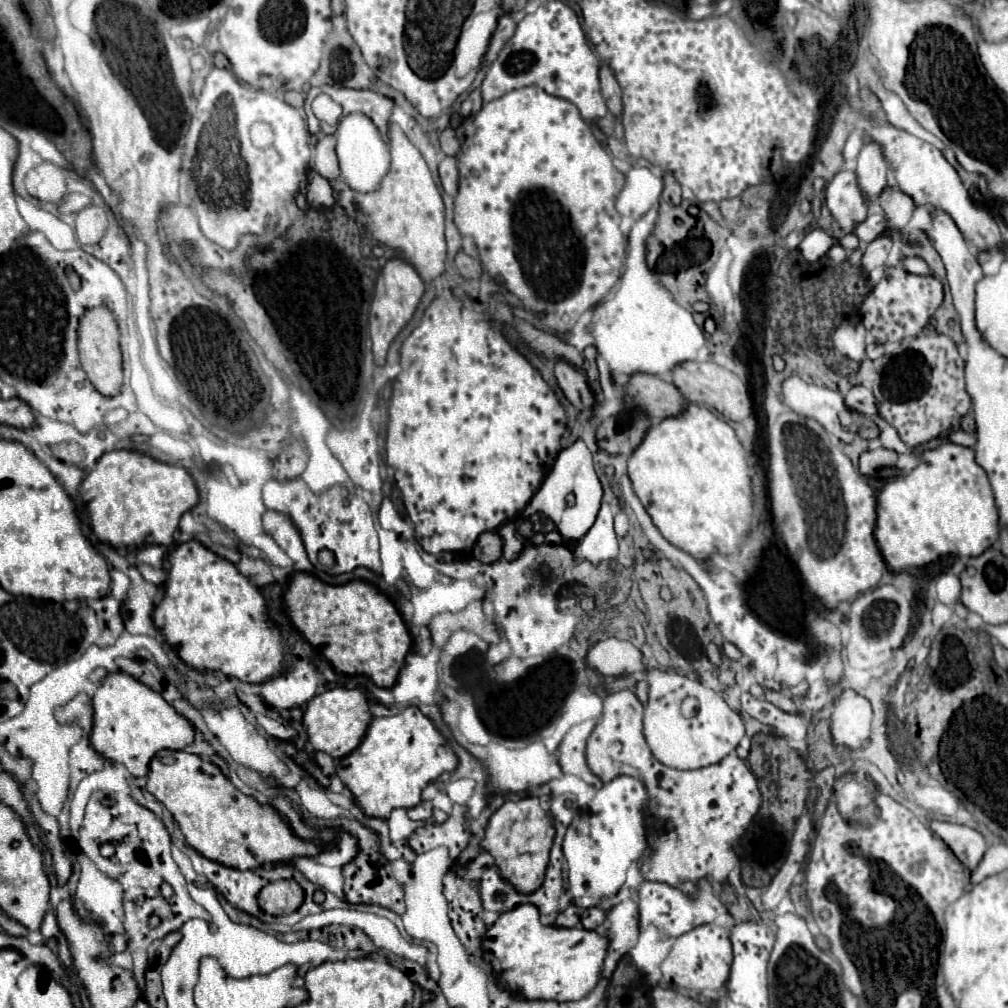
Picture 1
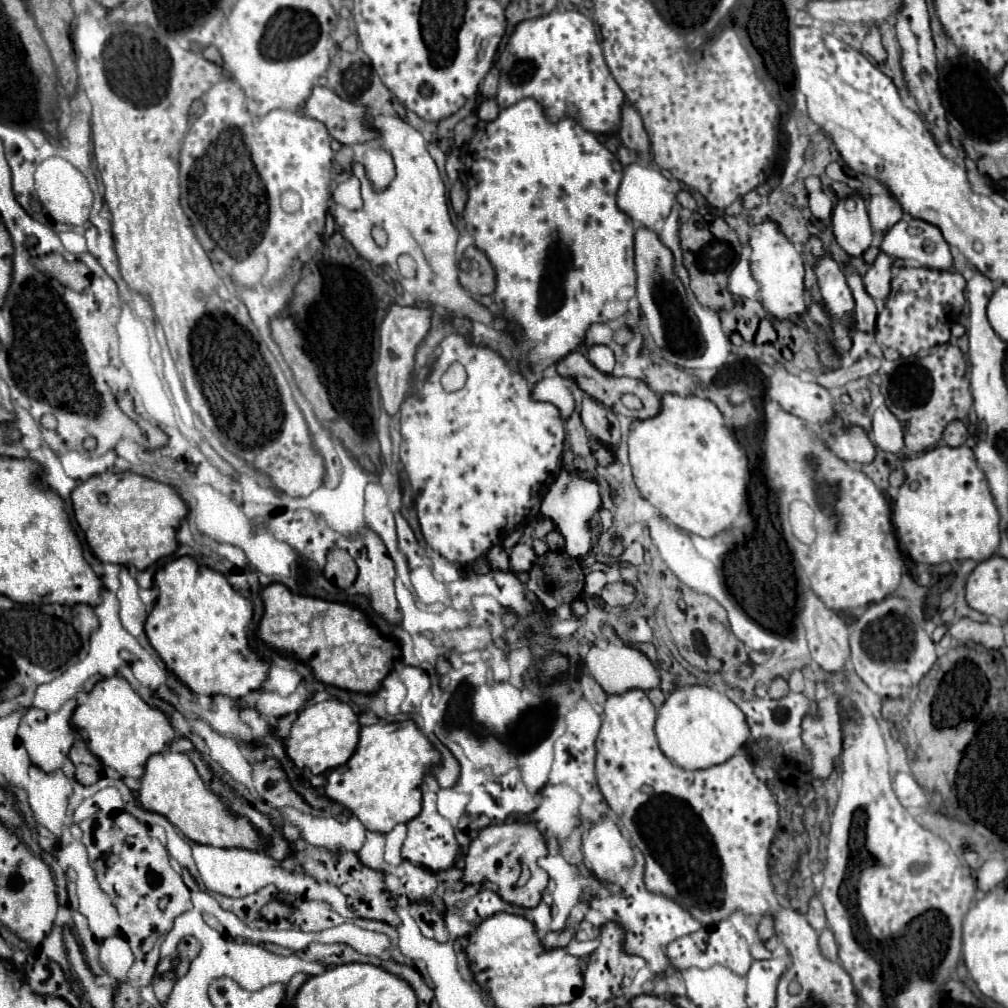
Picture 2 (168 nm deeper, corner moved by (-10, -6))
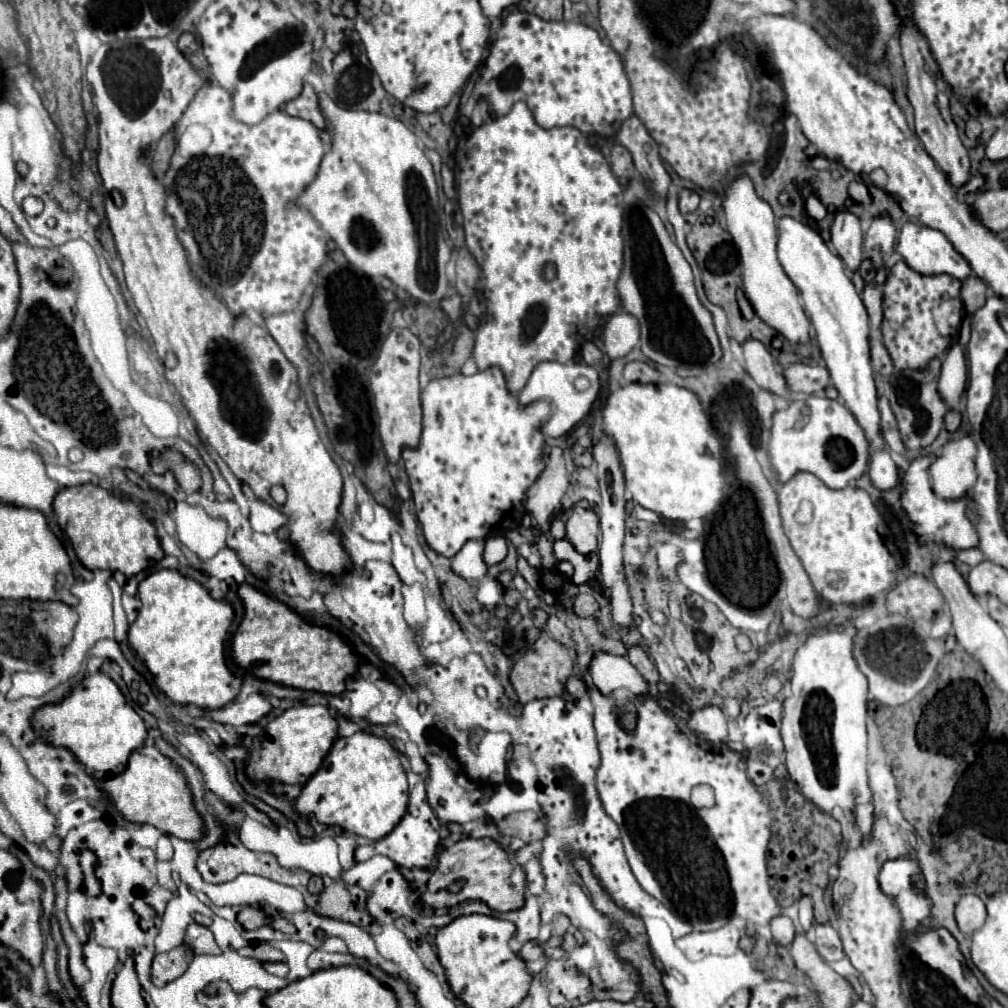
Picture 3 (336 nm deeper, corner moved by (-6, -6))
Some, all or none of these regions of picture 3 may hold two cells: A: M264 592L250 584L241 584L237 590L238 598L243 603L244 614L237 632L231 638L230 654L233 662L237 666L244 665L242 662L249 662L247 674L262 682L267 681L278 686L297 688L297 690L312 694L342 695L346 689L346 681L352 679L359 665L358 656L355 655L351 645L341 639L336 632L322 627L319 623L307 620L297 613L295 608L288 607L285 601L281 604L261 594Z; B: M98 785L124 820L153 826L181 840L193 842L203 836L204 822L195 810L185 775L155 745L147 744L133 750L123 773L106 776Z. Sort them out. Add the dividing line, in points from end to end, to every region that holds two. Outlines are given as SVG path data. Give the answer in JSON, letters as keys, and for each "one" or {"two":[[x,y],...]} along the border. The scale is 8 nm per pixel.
{"A":"one","B":"one"}

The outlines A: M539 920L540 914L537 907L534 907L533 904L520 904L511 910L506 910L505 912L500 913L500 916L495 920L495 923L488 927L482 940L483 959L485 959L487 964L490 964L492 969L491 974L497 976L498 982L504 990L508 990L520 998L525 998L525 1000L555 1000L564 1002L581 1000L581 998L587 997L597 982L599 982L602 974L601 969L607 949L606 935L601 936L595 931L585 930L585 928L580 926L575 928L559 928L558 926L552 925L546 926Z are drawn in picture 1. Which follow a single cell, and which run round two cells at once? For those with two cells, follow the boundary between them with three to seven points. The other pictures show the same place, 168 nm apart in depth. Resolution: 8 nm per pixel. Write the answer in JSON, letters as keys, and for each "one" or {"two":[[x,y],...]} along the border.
{"A":"one"}

